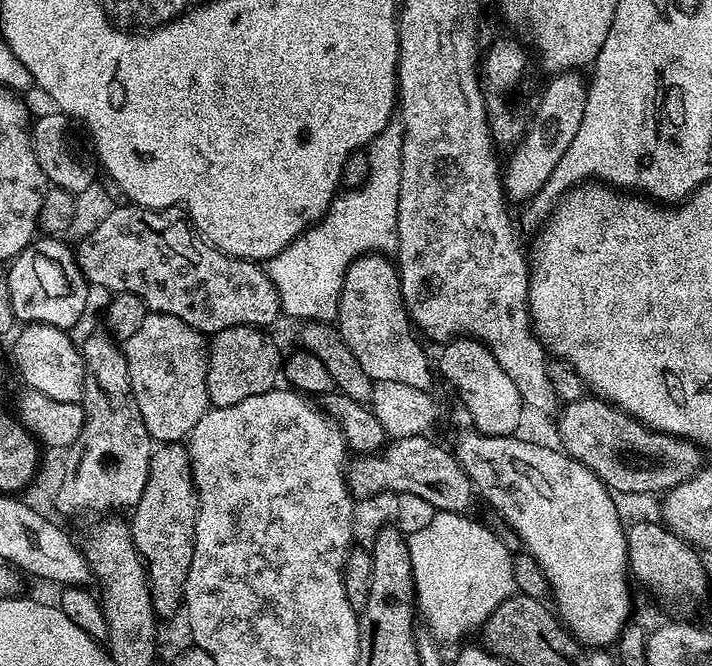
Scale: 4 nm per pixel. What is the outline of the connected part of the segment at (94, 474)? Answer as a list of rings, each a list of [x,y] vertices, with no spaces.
[[[101,330],[101,332],[94,333],[85,344],[82,344],[82,355],[84,357],[84,371],[86,373],[84,377],[84,395],[82,397],[86,422],[80,435],[79,446],[81,453],[78,454],[77,461],[74,462],[72,470],[66,474],[65,481],[62,482],[62,486],[56,492],[54,506],[56,506],[57,514],[55,513],[55,515],[57,517],[96,516],[92,518],[104,518],[109,514],[119,513],[116,512],[119,508],[125,508],[125,510],[135,508],[138,501],[142,498],[142,490],[146,490],[146,478],[150,474],[150,462],[152,461],[152,453],[154,451],[154,441],[152,435],[146,430],[146,422],[142,422],[142,410],[138,410],[138,402],[134,398],[134,386],[130,386],[130,366],[124,357],[123,347],[107,331]]]

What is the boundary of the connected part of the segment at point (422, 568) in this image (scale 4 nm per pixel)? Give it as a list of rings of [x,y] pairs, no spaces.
[[[437,512],[434,518],[430,518],[430,526],[407,537],[414,599],[422,613],[423,623],[424,620],[428,623],[425,624],[427,631],[444,646],[462,639],[475,628],[477,631],[488,616],[517,591],[514,570],[511,569],[513,553],[486,525],[470,517],[460,512]]]

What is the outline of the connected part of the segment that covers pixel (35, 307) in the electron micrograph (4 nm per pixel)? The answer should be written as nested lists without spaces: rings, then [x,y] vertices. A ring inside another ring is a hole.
[[[36,238],[16,255],[7,269],[10,306],[17,321],[45,324],[65,330],[84,316],[88,308],[90,285],[85,269],[80,269],[76,256],[60,238]]]

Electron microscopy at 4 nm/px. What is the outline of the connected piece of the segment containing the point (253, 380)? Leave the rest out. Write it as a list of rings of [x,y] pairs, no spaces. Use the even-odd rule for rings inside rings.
[[[230,326],[230,330],[222,330],[211,337],[206,374],[211,407],[234,406],[234,402],[254,398],[254,394],[266,394],[277,387],[282,376],[282,355],[279,346],[268,335],[263,328]]]

